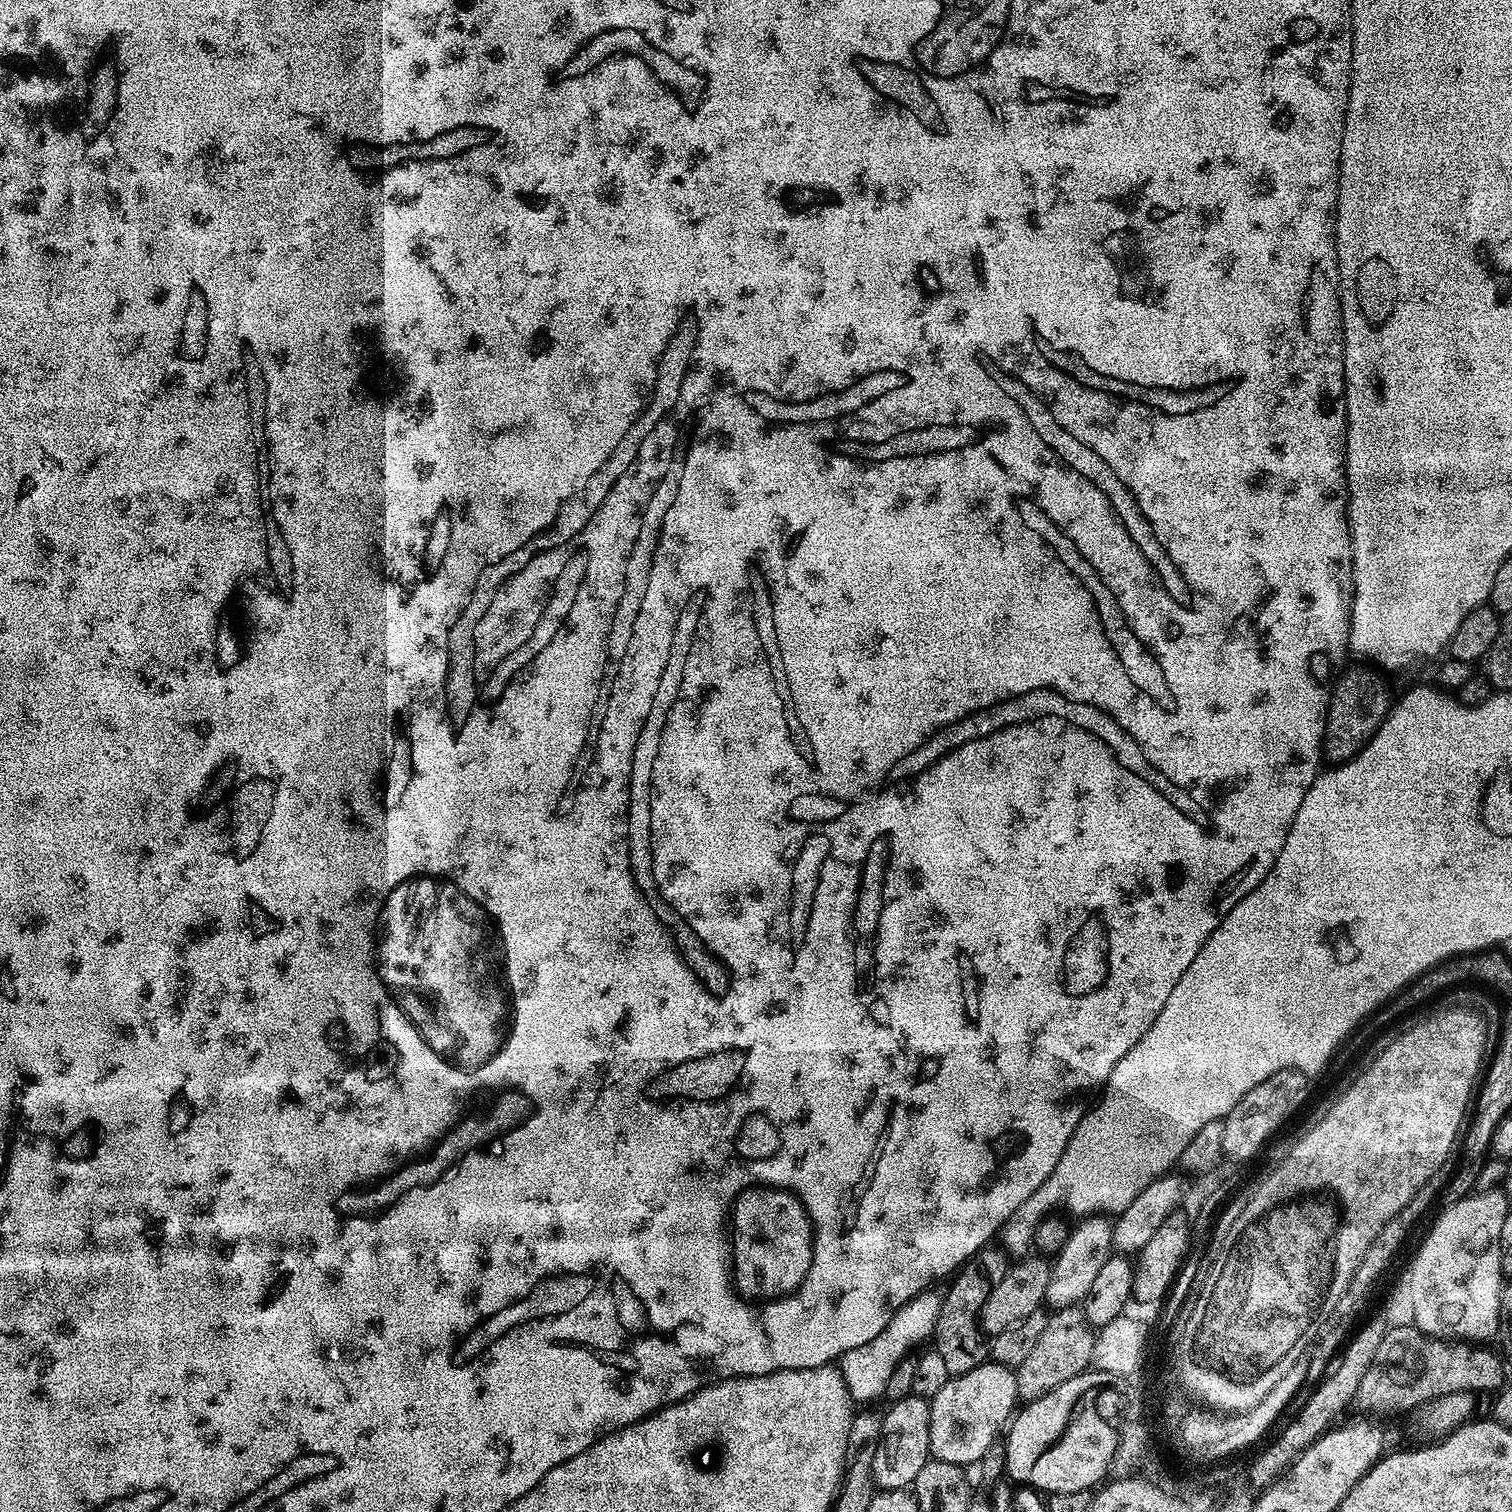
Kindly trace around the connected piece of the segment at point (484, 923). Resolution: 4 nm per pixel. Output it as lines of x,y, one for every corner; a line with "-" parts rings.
408,872
404,880
396,880
380,896
380,908
372,916
372,928
368,928
368,960
372,960
376,988
384,988
388,1004
404,1016
404,1024
416,1032
416,1040
444,1068
452,1068
460,1076
476,1076
476,1072
484,1072
512,1044
516,1020
520,1020
520,1004
516,1004
512,968
508,968
508,936
500,928
500,916
480,896
472,896
456,876
448,876
448,872

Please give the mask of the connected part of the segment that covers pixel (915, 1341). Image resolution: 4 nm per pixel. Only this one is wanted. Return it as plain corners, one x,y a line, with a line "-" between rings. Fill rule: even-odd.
936,1290
920,1292
906,1306
902,1306
890,1318
886,1330
878,1334
878,1338
870,1338
866,1346
858,1346
840,1357
838,1367
842,1374
848,1393
853,1401
880,1400
886,1390
886,1382
890,1382
890,1374
900,1365
901,1360
909,1355
911,1348
919,1349
923,1340
931,1341
936,1331
938,1314
940,1313
941,1293

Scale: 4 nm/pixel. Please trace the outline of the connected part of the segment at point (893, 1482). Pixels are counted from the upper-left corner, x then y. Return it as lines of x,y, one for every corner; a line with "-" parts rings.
907,1396
904,1400
895,1401
888,1413
883,1413
880,1425
880,1441
874,1450
874,1462
872,1463
872,1483
877,1489
889,1488
907,1489
915,1485
918,1478
918,1470
926,1466
930,1459
930,1404
925,1397

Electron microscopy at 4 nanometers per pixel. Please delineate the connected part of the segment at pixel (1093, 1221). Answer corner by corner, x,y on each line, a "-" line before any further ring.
1097,1214
1079,1221
1077,1228
1073,1227
1068,1234
1066,1246
1056,1253
1051,1261
1051,1274
1049,1285
1046,1286
1044,1295
1045,1305
1051,1311
1062,1308
1070,1308
1083,1303
1086,1294
1089,1293
1091,1283
1095,1281
1098,1270
1113,1255
1112,1247
1112,1225
1111,1219

